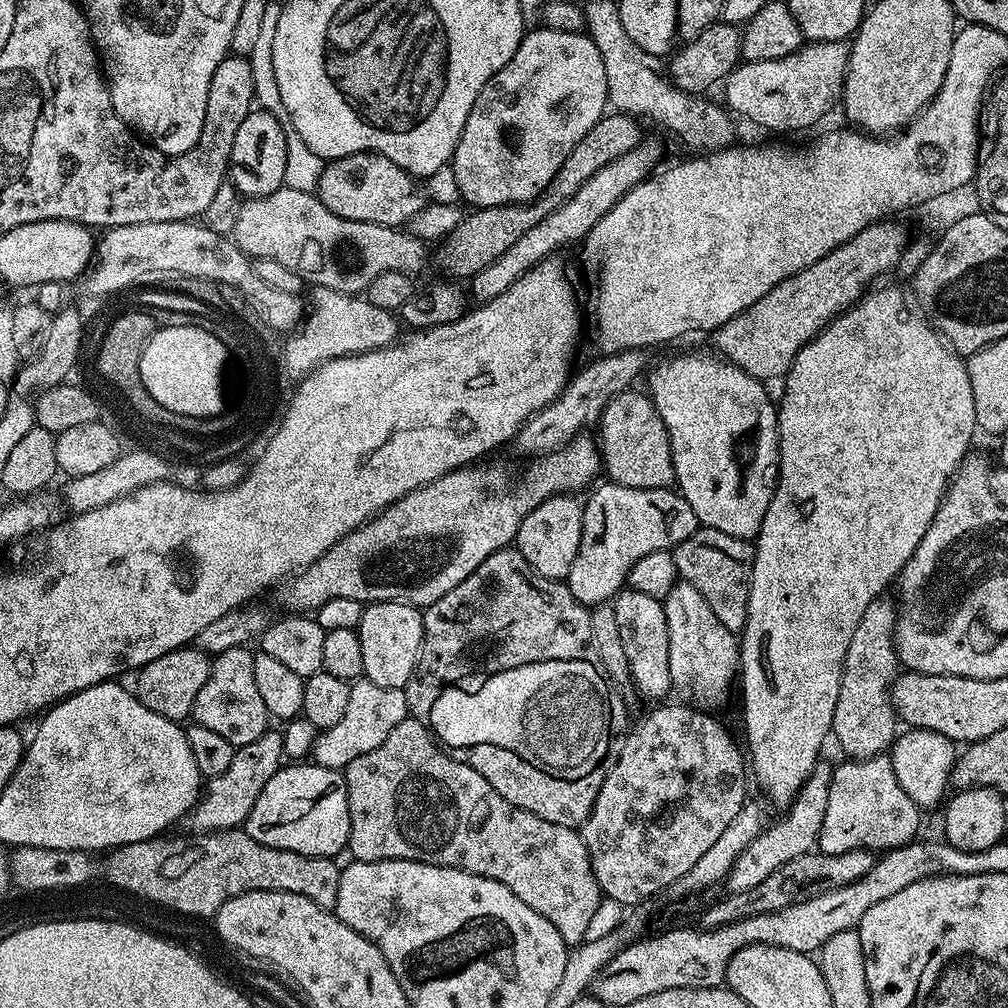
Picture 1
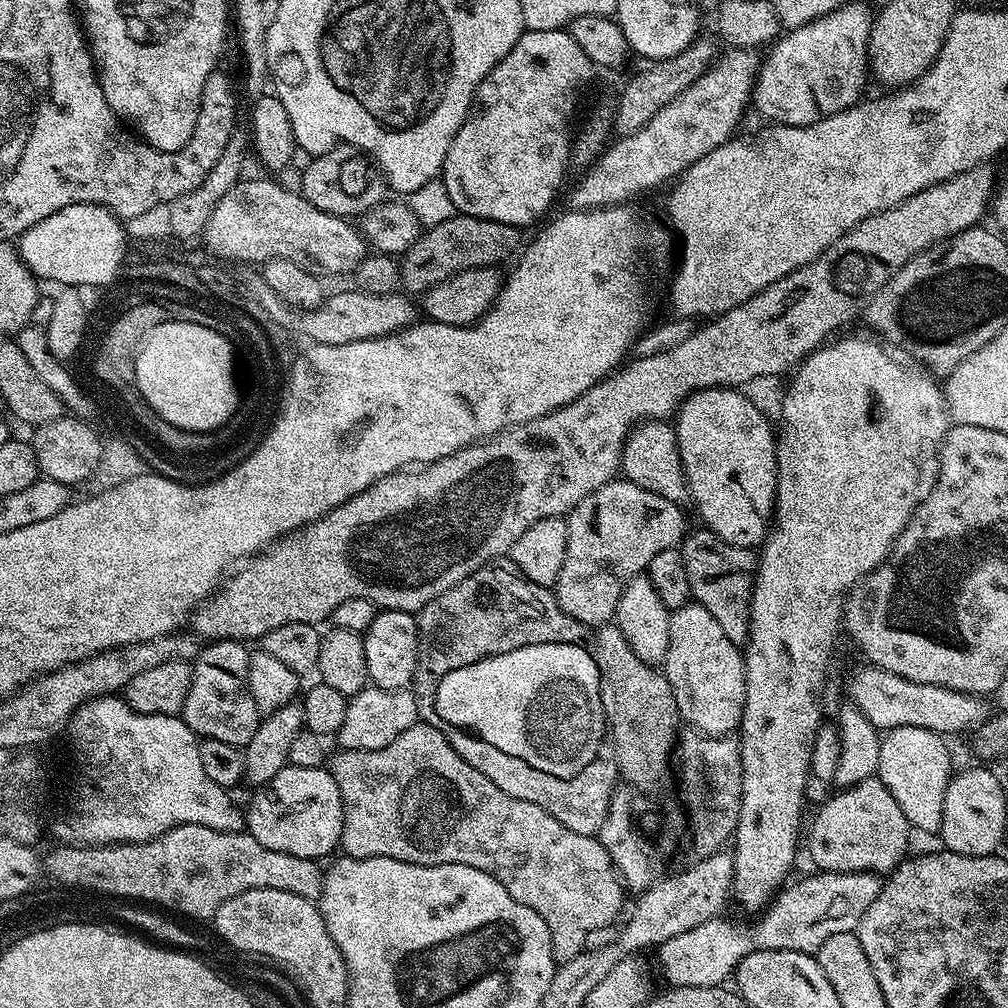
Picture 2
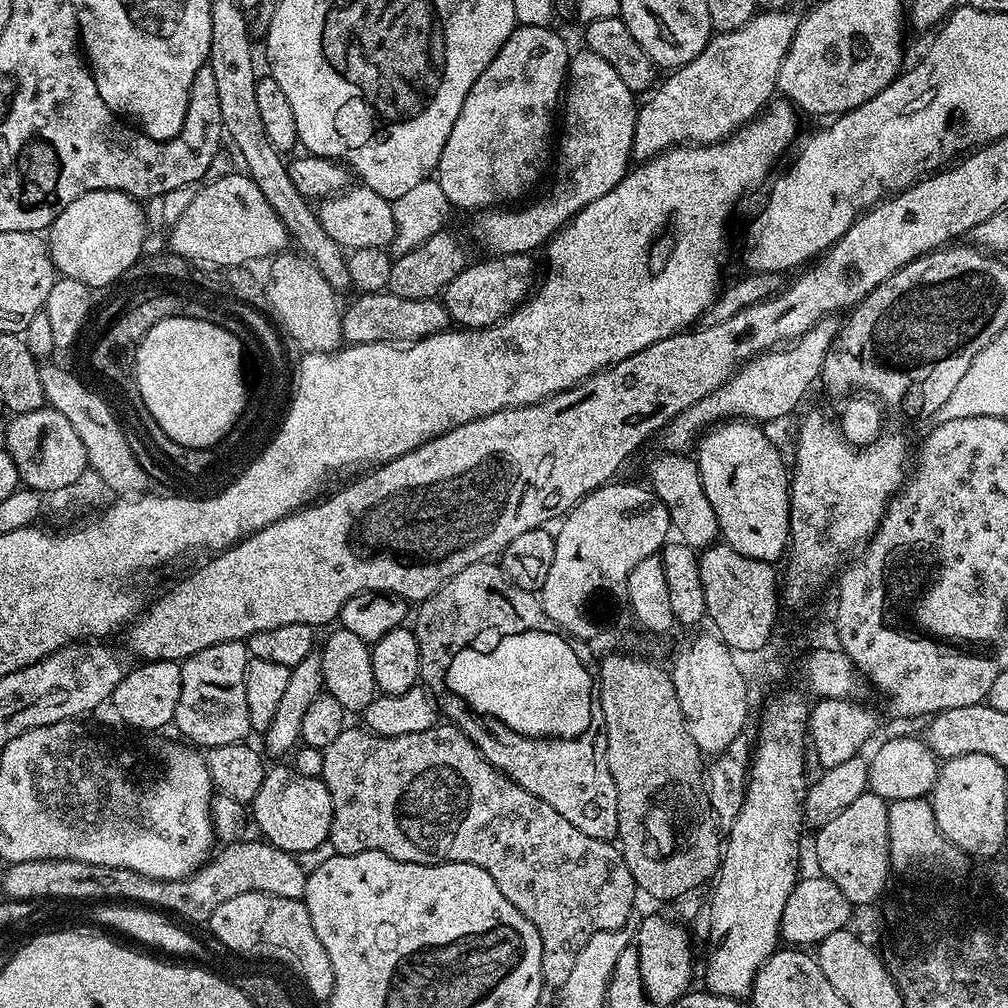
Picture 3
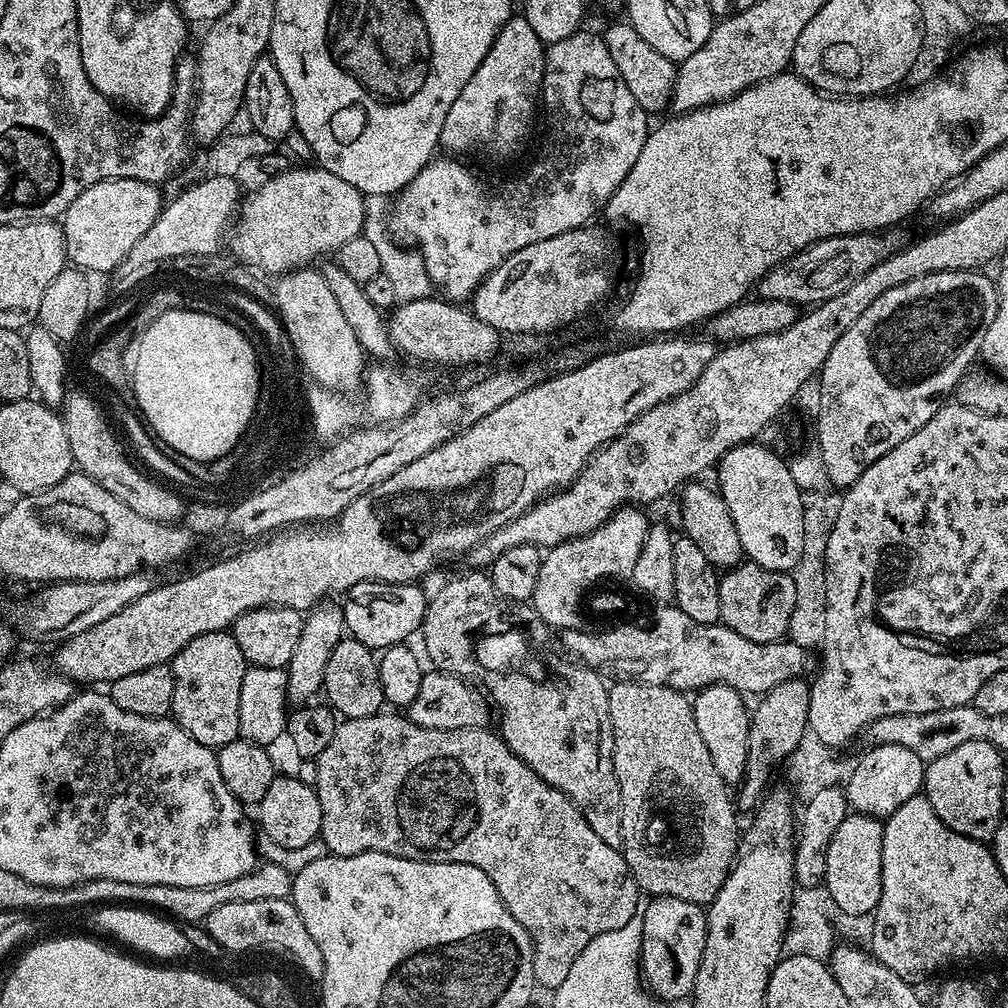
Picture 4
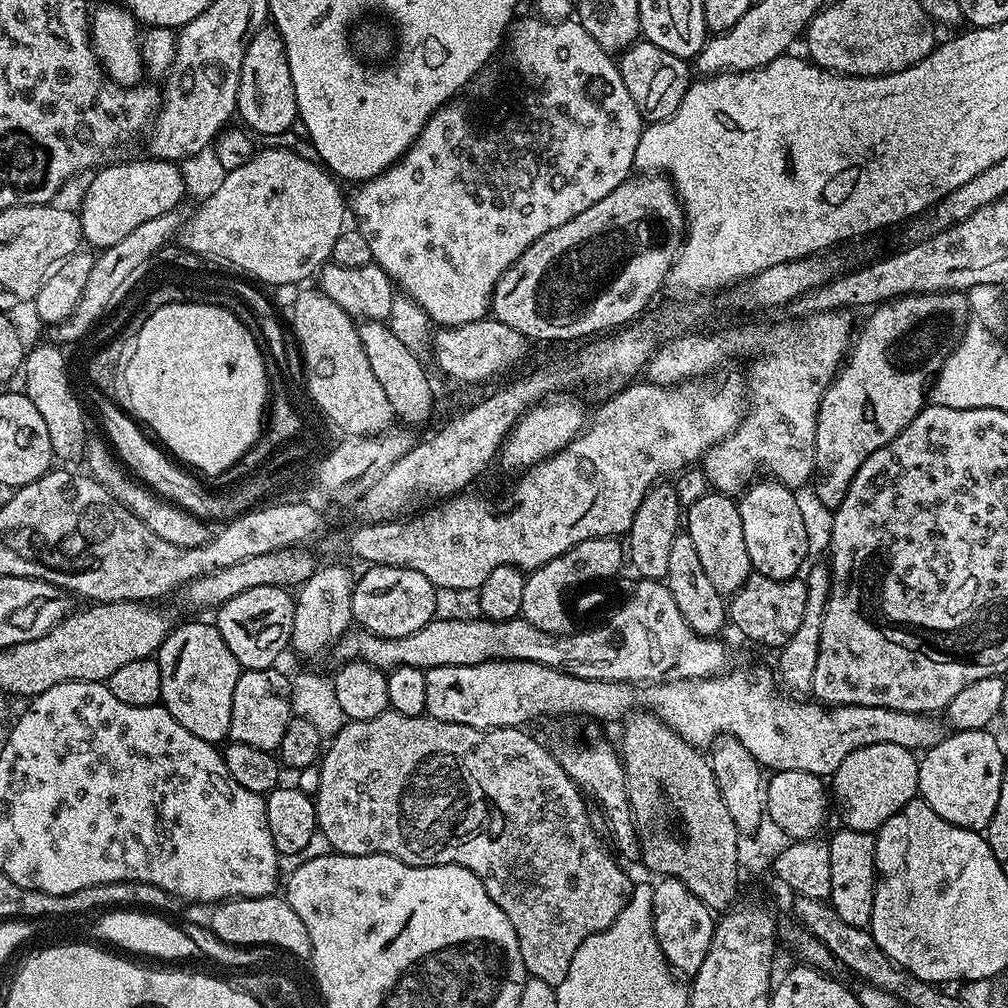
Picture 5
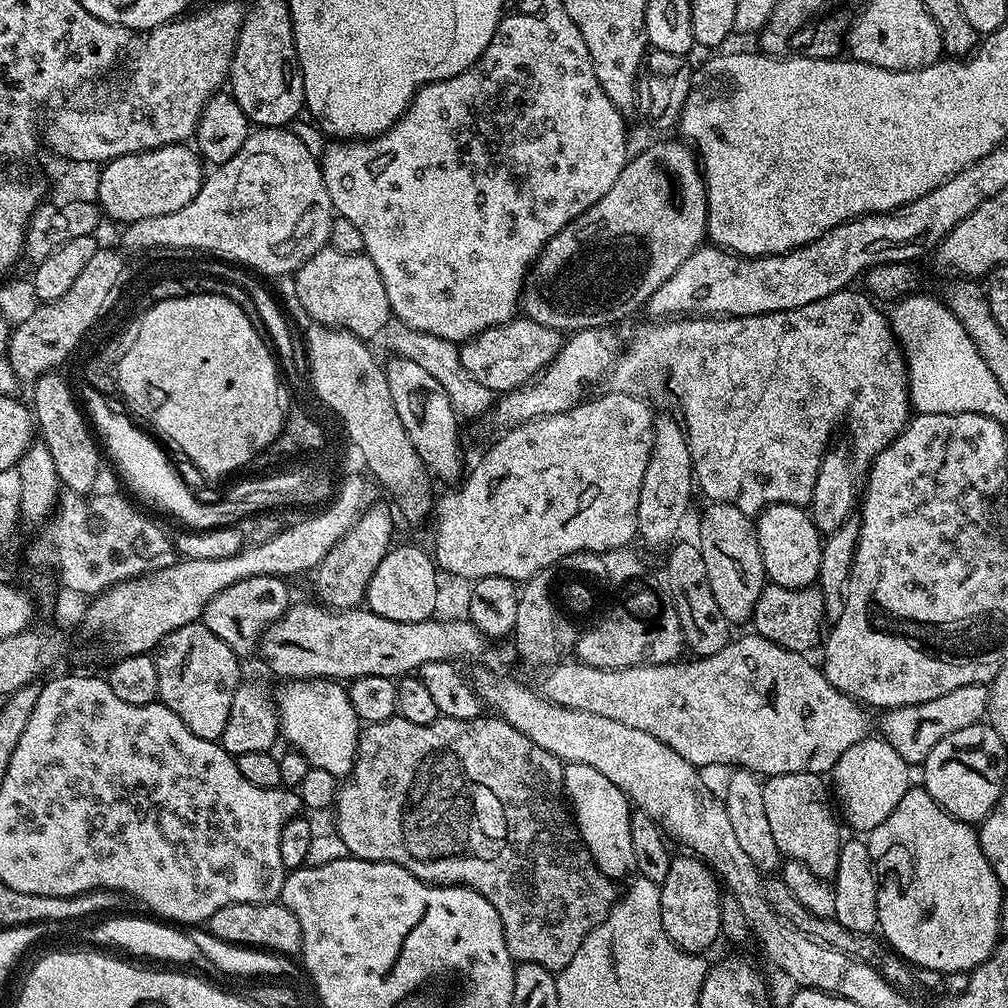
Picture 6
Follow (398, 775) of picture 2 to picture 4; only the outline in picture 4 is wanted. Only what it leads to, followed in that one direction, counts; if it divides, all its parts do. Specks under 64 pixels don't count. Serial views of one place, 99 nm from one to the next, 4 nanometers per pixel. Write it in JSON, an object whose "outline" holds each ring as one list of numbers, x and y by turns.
{"outline":[[381,710,370,718,341,719,334,730,334,738,322,754,314,757,316,762,315,790,318,802,322,806,322,826,319,839,326,842,329,853,334,856,353,856,363,852,381,852,398,858,410,858,418,862,438,862,439,864,469,864,478,866,490,882,494,882,494,890,498,890,498,898,514,914,518,926,526,930,532,943,532,961,534,962,534,978,541,989,555,990,562,986,562,981,569,976,578,954,586,950,589,942,594,942,598,934,606,934,606,930,618,930,618,926,626,926,630,918,638,915,642,904,642,893,636,880,630,874,630,866,626,866,623,851,614,846,606,846,598,834,594,834,590,822,574,806,574,802,562,790,546,783,518,754,506,746,499,734,488,728,459,728,458,730,430,730,426,726,418,726,407,715,397,714,392,710]]}

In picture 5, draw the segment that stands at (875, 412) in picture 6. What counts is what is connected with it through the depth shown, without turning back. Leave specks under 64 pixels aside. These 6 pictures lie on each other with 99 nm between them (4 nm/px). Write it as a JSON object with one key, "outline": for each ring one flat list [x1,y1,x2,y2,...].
{"outline":[[839,310,837,312,822,312,801,319,799,322,788,322,792,324,776,324,769,332,751,332,748,328,740,328,737,332,712,332,709,336,692,336,693,334,680,334,675,338,668,338,663,341,653,351,651,358,649,358,646,365,646,373,648,372,647,379,654,384,661,384,663,386,675,386,689,381,695,381,697,378,707,377,720,363,723,362,727,356,748,356,753,352,754,355,760,356,752,364,752,369,746,372,746,400,750,407,745,411,744,421,728,435,722,443,714,445,714,447,707,449,702,457,702,465,704,464,704,476,709,480,711,487,717,492,723,492,725,494,740,494,749,484,753,483,754,478,764,477,771,478,784,484,787,488,797,490,805,487,811,481,812,473,816,471,816,423,818,422,818,406,820,400,824,396,825,390,828,389,828,384,832,380,832,377,836,375,840,370,841,363,845,356,848,355,850,347,850,341,854,336,854,324,852,328,852,320,847,311]]}

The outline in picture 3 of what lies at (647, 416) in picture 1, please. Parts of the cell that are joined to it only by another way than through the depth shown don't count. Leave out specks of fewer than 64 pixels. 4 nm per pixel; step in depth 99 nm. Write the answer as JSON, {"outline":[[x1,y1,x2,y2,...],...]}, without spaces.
{"outline":[[688,454,663,455,649,466,647,483,666,506,675,535,697,550,717,543,720,536,718,518,714,514,714,506,710,506,710,498,706,498,706,490,702,490,702,478,695,459]]}

